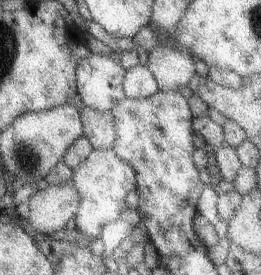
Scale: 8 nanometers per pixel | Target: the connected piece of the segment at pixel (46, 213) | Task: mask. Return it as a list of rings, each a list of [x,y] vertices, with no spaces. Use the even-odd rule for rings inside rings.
[[[68,181],[61,185],[48,185],[43,183],[26,201],[29,205],[26,221],[38,234],[48,236],[50,233],[64,229],[67,221],[75,217],[78,206],[78,193]]]

